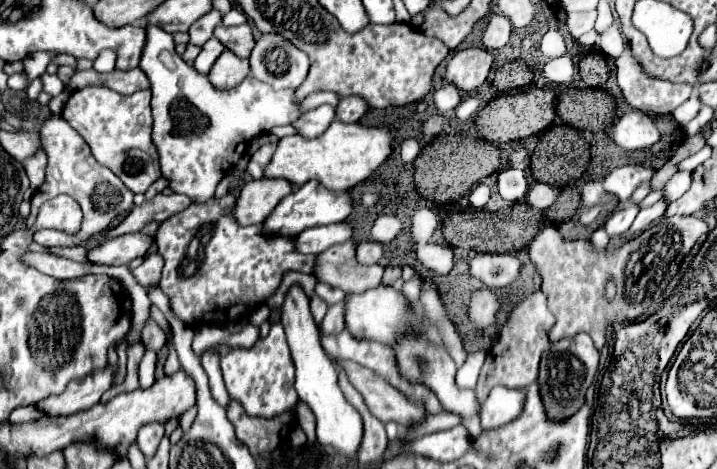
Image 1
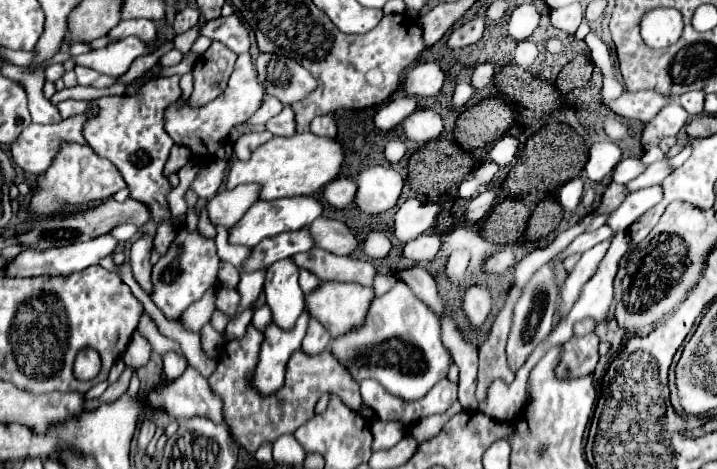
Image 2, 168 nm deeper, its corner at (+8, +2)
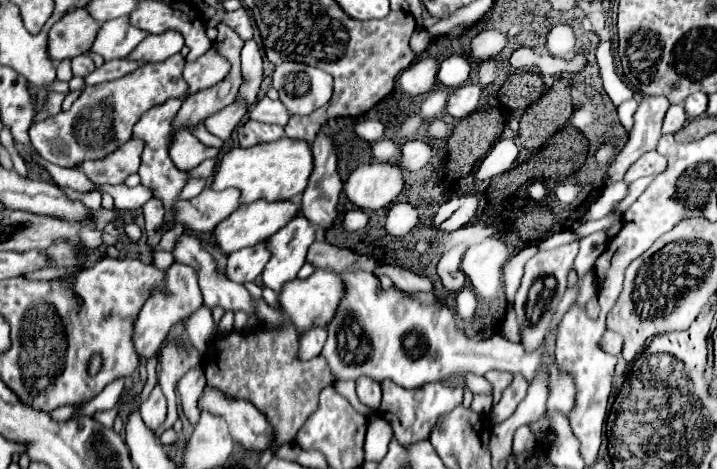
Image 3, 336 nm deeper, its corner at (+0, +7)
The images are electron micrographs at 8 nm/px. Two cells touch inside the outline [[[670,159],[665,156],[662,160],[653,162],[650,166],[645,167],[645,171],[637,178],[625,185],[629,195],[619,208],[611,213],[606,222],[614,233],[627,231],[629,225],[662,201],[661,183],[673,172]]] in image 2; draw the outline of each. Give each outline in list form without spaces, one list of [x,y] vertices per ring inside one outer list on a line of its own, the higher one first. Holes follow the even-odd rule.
[[[665,156],[662,160],[653,162],[650,166],[645,167],[644,172],[625,185],[629,193],[641,190],[644,187],[661,185],[662,181],[673,172],[670,159]]]
[[[652,185],[629,193],[626,200],[614,210],[606,224],[614,233],[627,231],[629,225],[636,222],[647,210],[660,203],[663,198],[662,185]]]

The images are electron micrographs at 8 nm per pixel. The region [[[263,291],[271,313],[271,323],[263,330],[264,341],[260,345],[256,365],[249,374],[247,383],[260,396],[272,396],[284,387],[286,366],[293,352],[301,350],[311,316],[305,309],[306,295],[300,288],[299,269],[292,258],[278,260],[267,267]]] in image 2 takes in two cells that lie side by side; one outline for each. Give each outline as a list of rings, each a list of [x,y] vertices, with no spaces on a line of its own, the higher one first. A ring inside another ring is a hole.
[[[292,258],[278,260],[267,267],[264,294],[271,323],[292,329],[305,309],[305,293],[299,284],[299,269]]]
[[[304,311],[292,329],[283,330],[276,324],[268,323],[263,330],[264,341],[260,345],[259,356],[248,385],[260,396],[272,396],[285,384],[286,366],[293,352],[301,350],[301,344],[308,330],[311,316]]]

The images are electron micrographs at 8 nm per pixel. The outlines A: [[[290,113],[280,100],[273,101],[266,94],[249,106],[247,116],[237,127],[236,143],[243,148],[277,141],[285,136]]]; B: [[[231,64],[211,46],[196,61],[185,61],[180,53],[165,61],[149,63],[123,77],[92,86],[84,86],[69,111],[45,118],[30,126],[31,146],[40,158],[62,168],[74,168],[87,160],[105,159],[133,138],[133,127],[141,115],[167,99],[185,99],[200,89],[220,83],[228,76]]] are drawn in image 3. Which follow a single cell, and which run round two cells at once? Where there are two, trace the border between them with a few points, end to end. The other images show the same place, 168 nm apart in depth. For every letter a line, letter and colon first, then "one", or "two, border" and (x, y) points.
A: two, border (246, 119), (277, 123), (284, 127)
B: two, border (186, 61), (182, 69), (182, 78), (186, 84), (187, 94)

